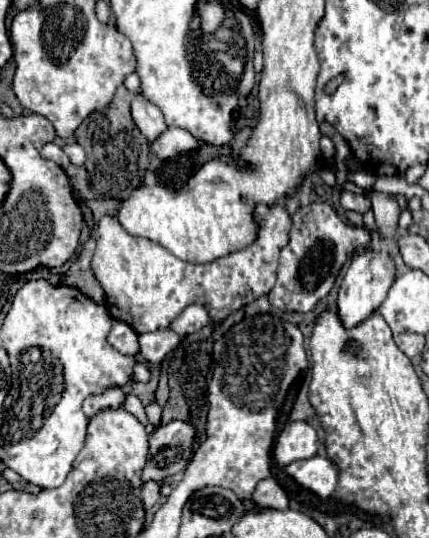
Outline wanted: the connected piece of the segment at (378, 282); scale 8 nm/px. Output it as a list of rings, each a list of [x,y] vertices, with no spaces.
[[[375,251],[357,253],[339,287],[337,315],[341,319],[341,325],[345,329],[353,329],[363,321],[367,321],[373,315],[373,311],[385,301],[385,295],[393,285],[393,281],[395,281],[395,263],[387,253],[375,253]]]

